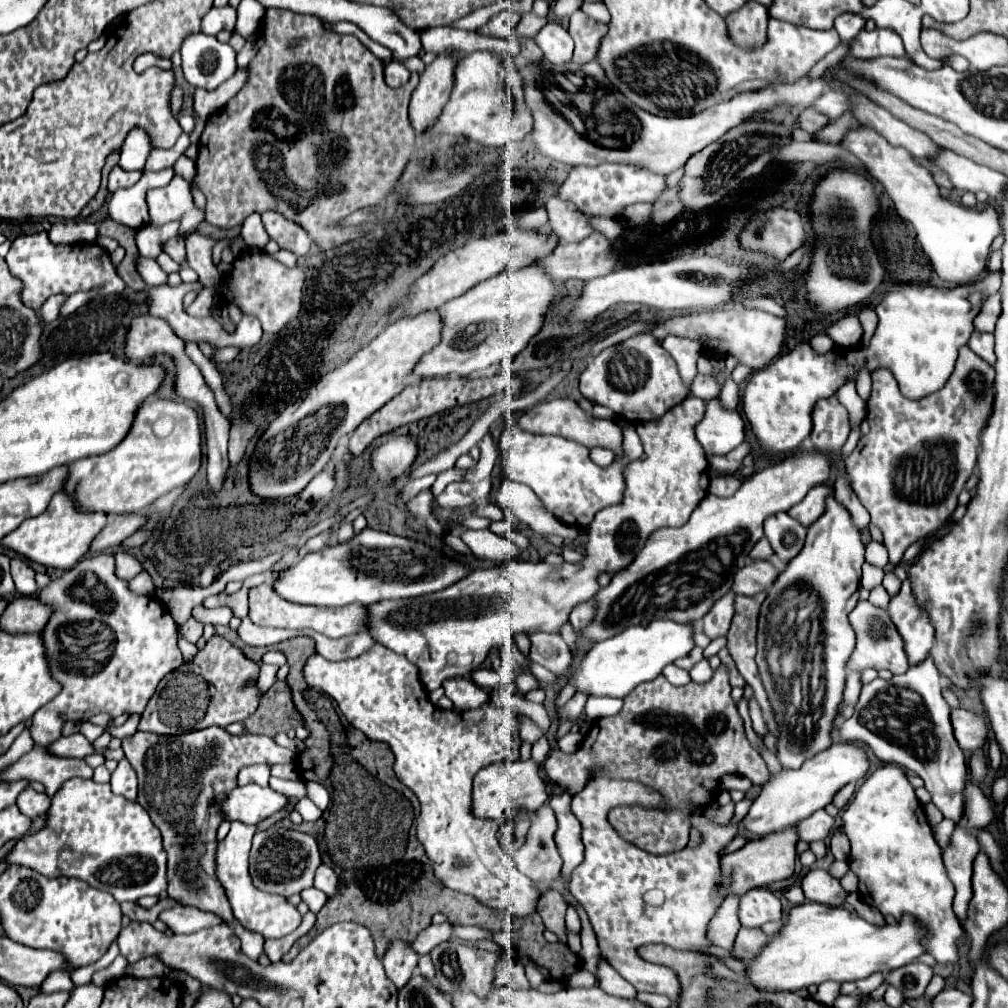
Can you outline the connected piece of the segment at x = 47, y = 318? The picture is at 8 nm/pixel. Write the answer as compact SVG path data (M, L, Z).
M54 295L54 297L50 297L50 299L42 305L42 309L40 309L42 325L48 324L58 317L58 309L60 309L60 303L62 303L62 301L64 301L64 295Z

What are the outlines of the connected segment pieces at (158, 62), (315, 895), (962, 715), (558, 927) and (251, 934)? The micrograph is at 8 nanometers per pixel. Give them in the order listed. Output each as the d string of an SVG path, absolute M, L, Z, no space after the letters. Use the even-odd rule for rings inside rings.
M145 53L136 58L133 68L137 73L143 72L151 66L164 67L164 69L172 69L172 62L168 58L159 58L151 53Z
M310 887L310 889L302 891L300 895L302 895L302 901L304 901L304 903L310 907L310 911L314 911L314 913L318 913L318 909L322 909L322 905L328 901L328 897L326 897L320 889L316 889L316 887Z
M952 709L950 713L952 719L952 727L954 727L954 737L958 741L958 747L966 753L982 747L986 743L986 723L984 717L966 711L966 709Z
M550 889L546 895L542 895L538 901L538 907L536 907L536 911L540 911L540 917L546 925L546 929L554 931L562 943L566 941L566 923L564 923L566 909L568 909L566 899L554 889Z
M234 918L232 927L235 935L238 935L240 941L242 941L242 951L244 951L250 959L258 959L258 955L262 953L264 937L260 937L256 931L246 931L246 929L242 929L242 925L236 918Z

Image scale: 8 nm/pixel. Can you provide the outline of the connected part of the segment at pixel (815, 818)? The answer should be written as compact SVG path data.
M818 809L810 817L798 821L796 833L802 841L818 841L818 839L826 839L832 833L832 827L834 827L834 819L824 809Z

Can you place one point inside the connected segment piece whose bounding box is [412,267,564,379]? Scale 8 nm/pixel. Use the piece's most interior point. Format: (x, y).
(495, 319)

